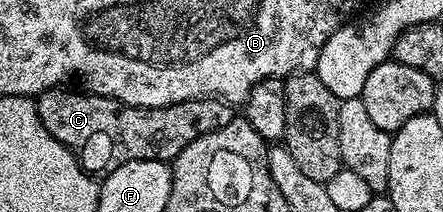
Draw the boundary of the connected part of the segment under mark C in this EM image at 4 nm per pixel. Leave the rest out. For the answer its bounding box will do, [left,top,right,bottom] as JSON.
[36,88,236,176]

